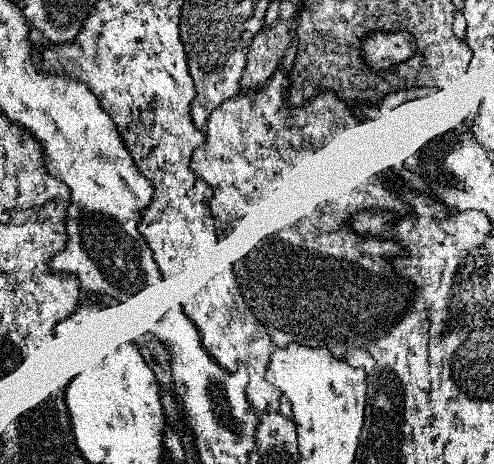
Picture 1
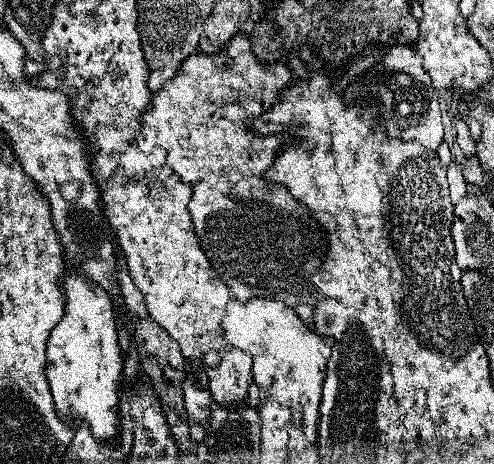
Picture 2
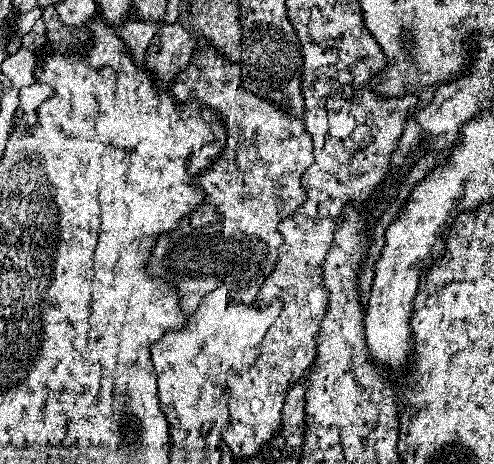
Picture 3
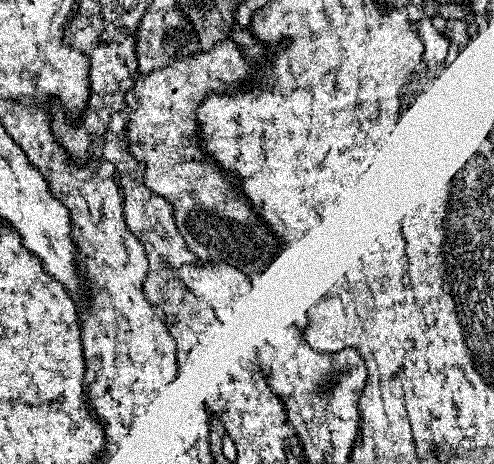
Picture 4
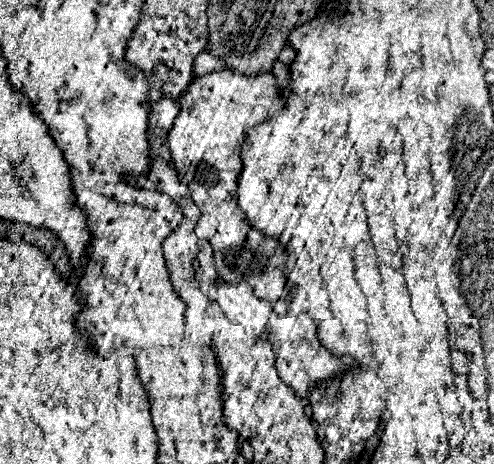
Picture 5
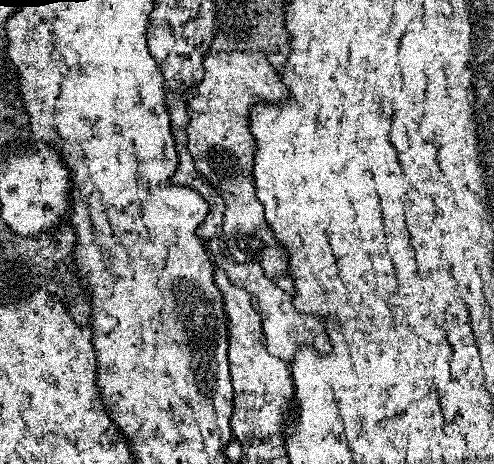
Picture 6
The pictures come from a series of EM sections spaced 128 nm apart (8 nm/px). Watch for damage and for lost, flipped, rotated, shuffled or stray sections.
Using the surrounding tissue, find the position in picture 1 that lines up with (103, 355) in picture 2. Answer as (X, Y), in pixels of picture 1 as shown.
(131, 378)

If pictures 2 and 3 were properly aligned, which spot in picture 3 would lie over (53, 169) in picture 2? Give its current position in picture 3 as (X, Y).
(414, 188)

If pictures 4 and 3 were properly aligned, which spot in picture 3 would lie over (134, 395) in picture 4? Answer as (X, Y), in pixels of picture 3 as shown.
(345, 409)

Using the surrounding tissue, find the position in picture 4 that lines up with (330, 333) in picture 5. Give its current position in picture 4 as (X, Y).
(302, 322)

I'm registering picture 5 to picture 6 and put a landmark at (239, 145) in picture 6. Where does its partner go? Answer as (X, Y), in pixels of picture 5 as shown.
(219, 153)

